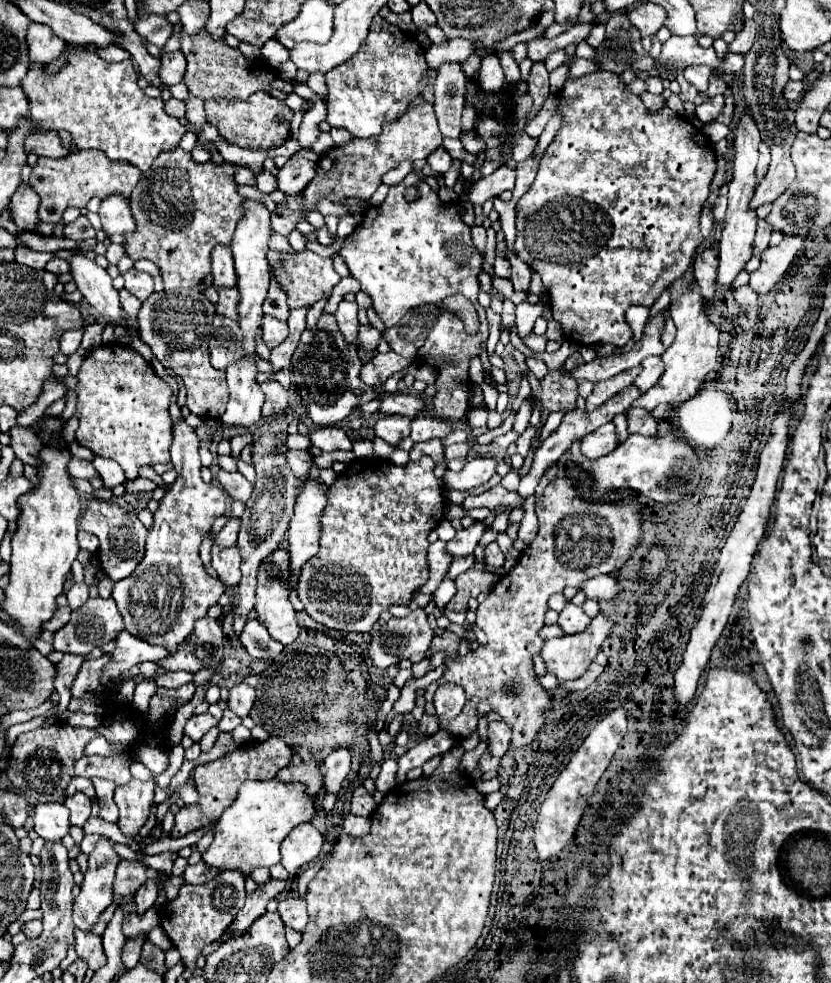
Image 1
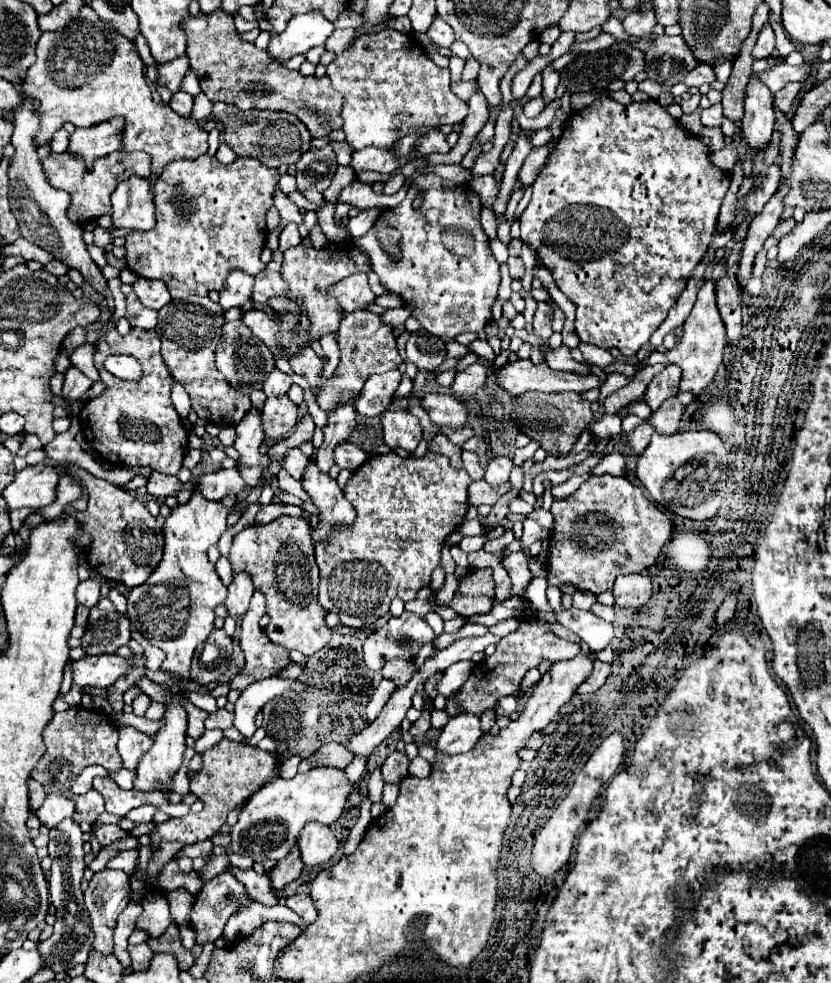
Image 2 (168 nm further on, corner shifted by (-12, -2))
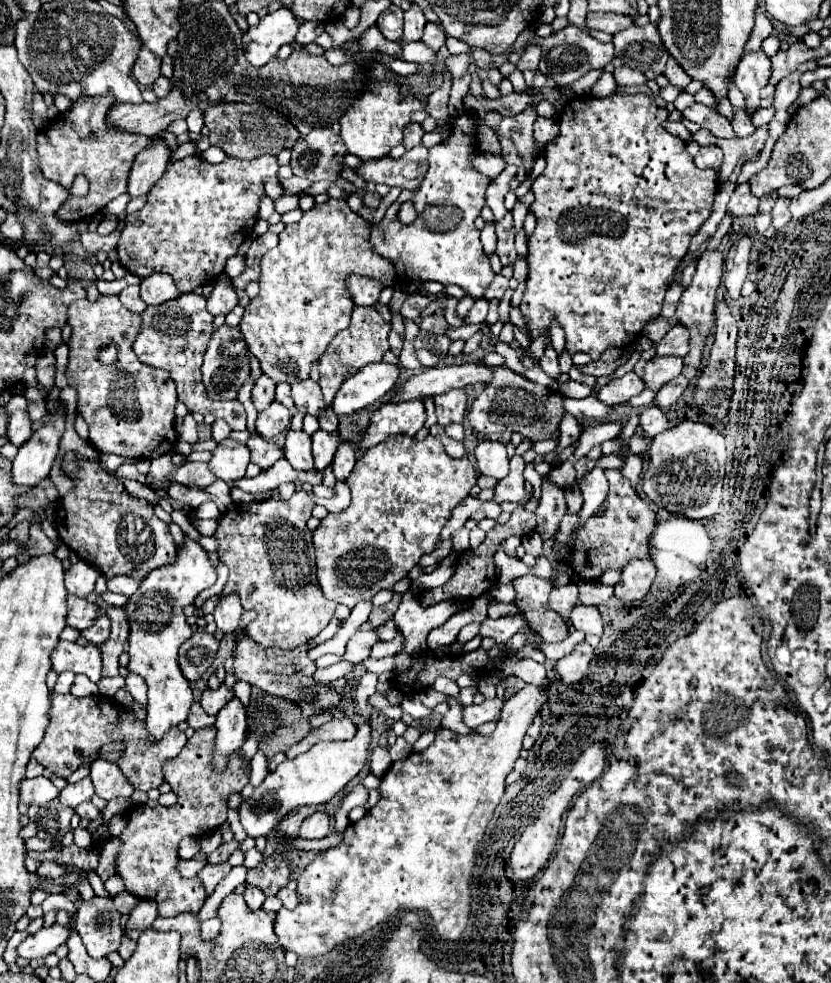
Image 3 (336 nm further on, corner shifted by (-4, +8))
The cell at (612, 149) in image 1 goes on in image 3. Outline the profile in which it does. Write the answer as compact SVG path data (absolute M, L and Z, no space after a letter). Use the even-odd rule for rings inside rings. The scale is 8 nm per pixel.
M614 93L608 97L586 95L586 97L570 99L562 107L562 113L560 113L560 133L552 143L548 143L548 147L544 147L542 157L546 159L546 169L540 177L534 179L532 189L530 189L534 193L534 203L530 205L530 209L536 217L536 229L528 241L528 285L524 291L520 311L528 319L532 337L538 337L542 331L548 331L550 319L556 317L558 323L566 331L566 347L568 347L570 355L574 355L576 351L582 351L582 353L588 353L592 359L600 359L600 355L608 347L616 347L616 349L628 347L642 333L644 325L650 319L660 315L666 289L672 281L672 275L674 275L678 263L688 253L692 237L698 233L702 223L710 217L712 201L714 201L714 195L718 189L718 181L716 181L718 173L714 169L698 169L694 165L692 157L686 150L686 143L682 139L670 135L656 121L656 105L652 103L652 99L648 95L642 95L642 93L636 93L636 95Z

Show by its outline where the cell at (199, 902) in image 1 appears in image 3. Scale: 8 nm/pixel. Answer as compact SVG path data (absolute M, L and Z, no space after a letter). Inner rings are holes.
M218 863L218 865L206 865L206 867L198 873L206 895L212 895L212 893L214 893L214 887L230 873L230 869L232 869L230 863Z

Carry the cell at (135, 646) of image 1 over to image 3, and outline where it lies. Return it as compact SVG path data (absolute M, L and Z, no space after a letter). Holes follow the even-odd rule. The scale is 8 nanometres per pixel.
M60 641L56 651L52 653L52 669L56 673L72 671L72 673L84 673L90 681L100 679L102 671L102 655L96 645L78 645Z

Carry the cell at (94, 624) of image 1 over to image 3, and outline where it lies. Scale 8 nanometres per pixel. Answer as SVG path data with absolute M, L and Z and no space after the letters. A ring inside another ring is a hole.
M98 607L98 611L100 611L100 615L94 619L92 627L88 627L88 629L80 631L80 633L82 633L82 637L86 637L86 639L88 639L90 643L94 643L94 645L102 645L102 643L108 639L108 635L110 635L108 615L102 611L102 607Z

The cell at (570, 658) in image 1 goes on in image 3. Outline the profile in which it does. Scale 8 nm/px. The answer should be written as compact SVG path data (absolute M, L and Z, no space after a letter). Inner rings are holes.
M542 683L542 685L524 685L518 693L514 693L512 697L506 699L504 707L502 707L502 719L498 721L498 727L494 729L494 733L490 735L478 735L478 733L468 733L468 735L460 735L460 733L454 733L446 727L438 727L436 729L436 739L430 747L426 747L424 751L420 753L412 753L408 755L406 759L402 759L400 763L392 763L392 767L386 771L386 775L382 777L382 783L380 783L380 793L382 793L382 799L378 801L376 807L372 807L360 821L348 825L346 829L346 837L342 841L342 845L334 847L334 849L328 849L324 853L320 853L304 871L302 875L298 877L298 901L300 905L292 911L288 909L280 909L278 911L278 917L276 917L276 923L274 923L274 933L282 945L284 951L294 951L300 959L312 959L312 957L320 957L320 955L326 955L330 953L332 949L336 949L338 945L344 945L346 941L358 937L358 935L364 935L366 931L370 931L372 927L376 927L378 923L382 921L388 921L390 915L394 915L398 909L402 907L422 907L424 913L428 913L434 921L434 927L436 931L442 935L442 939L446 941L458 941L460 935L464 933L466 925L468 925L468 919L470 919L470 907L472 907L472 871L476 867L476 847L478 843L484 839L484 833L486 833L486 827L494 815L494 809L498 807L500 799L502 799L502 793L504 793L504 779L506 775L512 771L518 755L520 755L520 749L522 749L522 739L528 731L528 727L532 725L534 717L540 715L542 707L548 703L548 683Z

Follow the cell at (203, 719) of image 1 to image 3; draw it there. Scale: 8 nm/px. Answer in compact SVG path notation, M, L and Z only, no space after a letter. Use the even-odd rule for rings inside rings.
M220 685L220 689L216 689L216 691L206 689L206 691L202 693L200 705L204 707L204 711L206 711L208 715L216 715L232 697L234 697L234 691L228 689L226 685Z

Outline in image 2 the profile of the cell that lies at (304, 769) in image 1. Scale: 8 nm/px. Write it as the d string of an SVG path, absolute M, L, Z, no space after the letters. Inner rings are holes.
M326 743L324 747L320 747L312 757L304 759L304 765L308 769L312 767L336 767L336 769L346 769L346 765L354 759L354 753L350 749L346 749L344 743Z

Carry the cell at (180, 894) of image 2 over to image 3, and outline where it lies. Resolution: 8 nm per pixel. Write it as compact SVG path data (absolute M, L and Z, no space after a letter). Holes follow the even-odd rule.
M216 727L198 729L182 747L180 755L164 763L166 777L174 777L174 791L178 795L178 803L172 807L156 809L134 807L128 813L128 825L120 835L124 845L118 851L116 873L124 879L126 891L134 893L136 897L154 899L158 903L158 913L162 917L198 913L204 905L206 893L200 885L200 879L184 879L176 871L178 843L182 837L198 837L218 829L226 821L228 795L242 791L244 785L248 785L250 763L246 761L242 751L236 751L236 755L232 755L224 771L216 771L216 767L212 767L214 741Z

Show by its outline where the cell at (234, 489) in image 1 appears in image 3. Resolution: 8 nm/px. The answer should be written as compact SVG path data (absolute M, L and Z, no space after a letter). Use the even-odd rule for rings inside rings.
M184 463L174 471L174 481L186 487L208 487L216 481L212 471L208 471L208 463Z

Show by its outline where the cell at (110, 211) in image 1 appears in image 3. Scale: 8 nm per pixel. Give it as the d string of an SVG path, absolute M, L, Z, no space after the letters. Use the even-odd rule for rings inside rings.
M164 143L146 147L142 153L138 153L132 163L130 177L128 177L128 195L130 197L148 195L148 191L162 177L164 169L170 161L170 155L172 153Z

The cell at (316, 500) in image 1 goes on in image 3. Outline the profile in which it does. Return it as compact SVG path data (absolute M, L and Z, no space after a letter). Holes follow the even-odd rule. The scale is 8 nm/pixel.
M288 431L288 433L286 433L284 453L286 453L286 461L288 461L294 469L316 473L316 469L314 469L314 459L312 459L310 435L306 435L304 431Z

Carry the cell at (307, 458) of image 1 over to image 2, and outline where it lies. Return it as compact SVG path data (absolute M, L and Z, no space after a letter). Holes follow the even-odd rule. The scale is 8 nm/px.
M290 449L282 459L282 469L286 469L294 479L300 481L306 463L308 463L308 457L300 449Z

